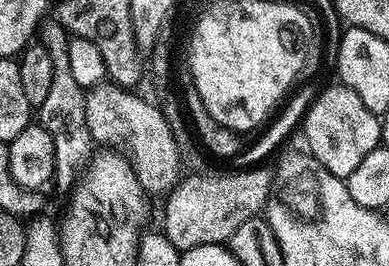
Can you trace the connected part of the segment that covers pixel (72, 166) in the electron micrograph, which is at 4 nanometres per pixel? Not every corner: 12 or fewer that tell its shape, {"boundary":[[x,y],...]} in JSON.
{"boundary":[[42,25],[54,80],[38,121],[55,137],[59,181],[89,160],[86,91],[74,79],[69,34]]}

